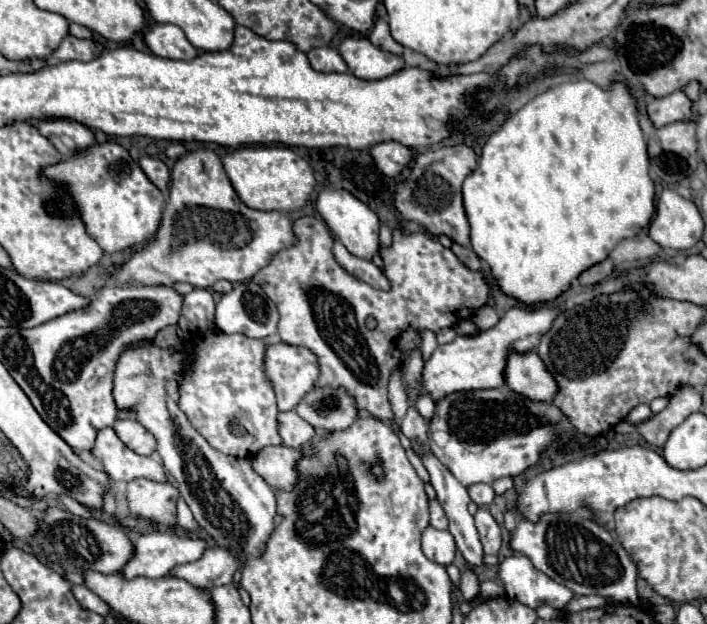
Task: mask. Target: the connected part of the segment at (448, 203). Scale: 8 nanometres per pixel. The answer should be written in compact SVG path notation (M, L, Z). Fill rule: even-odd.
M444 146L438 150L422 152L414 158L414 166L406 182L390 186L394 194L394 206L408 222L416 222L430 236L448 236L452 242L468 248L468 220L462 206L462 182L478 166L476 154L468 146Z

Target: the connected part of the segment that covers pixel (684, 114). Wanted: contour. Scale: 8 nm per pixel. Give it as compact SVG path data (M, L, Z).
M672 92L664 98L652 100L646 112L654 128L662 128L666 124L690 118L690 100L686 98L684 92Z

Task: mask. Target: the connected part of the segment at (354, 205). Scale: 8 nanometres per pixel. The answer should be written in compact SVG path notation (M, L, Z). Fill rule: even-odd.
M324 188L318 194L316 208L322 214L324 222L328 224L328 228L348 248L348 252L352 252L354 256L358 256L362 260L372 260L372 256L380 252L380 242L378 242L380 222L378 222L378 216L364 202L360 202L358 198L354 198L350 192L336 190L336 188Z

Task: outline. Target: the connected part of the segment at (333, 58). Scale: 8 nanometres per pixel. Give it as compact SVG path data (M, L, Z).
M314 48L308 52L308 60L318 72L348 72L346 62L334 48Z

